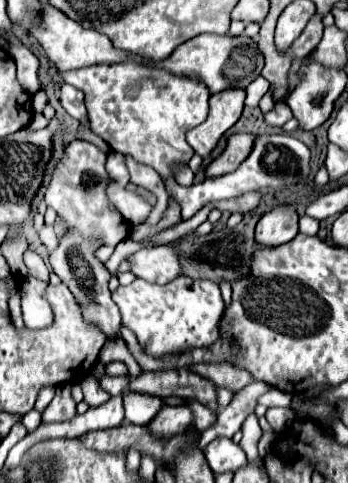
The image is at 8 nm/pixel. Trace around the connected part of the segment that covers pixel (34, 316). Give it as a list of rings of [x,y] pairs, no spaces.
[[[26,278],[24,280],[24,300],[22,300],[22,314],[24,314],[24,324],[28,328],[46,328],[52,324],[52,308],[44,300],[44,290],[46,282],[40,282],[36,278]]]

